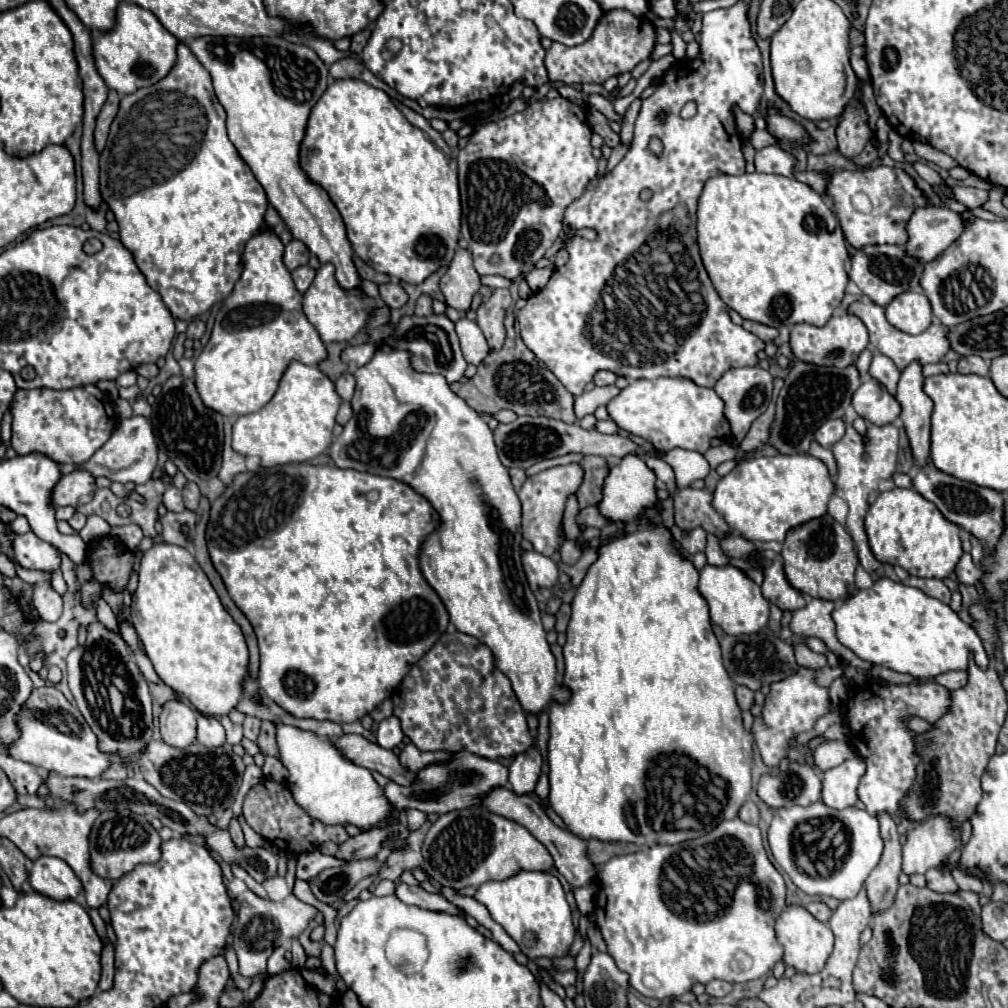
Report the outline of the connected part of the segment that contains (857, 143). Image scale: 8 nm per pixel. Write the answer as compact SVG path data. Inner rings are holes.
M854 99L850 105L846 105L846 109L836 121L838 149L846 157L858 155L864 145L874 137L874 131L868 125L868 113L860 99Z

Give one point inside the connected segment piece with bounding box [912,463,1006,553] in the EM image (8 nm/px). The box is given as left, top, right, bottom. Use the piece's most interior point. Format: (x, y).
(979, 510)

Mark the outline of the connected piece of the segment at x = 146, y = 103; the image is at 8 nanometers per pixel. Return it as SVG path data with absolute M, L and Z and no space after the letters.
M184 43L178 45L178 61L162 81L122 97L120 111L110 127L110 137L108 137L106 149L100 155L100 193L102 193L102 199L110 205L110 209L116 215L116 221L120 225L120 241L126 245L126 249L130 249L134 253L134 261L140 267L140 271L144 273L148 285L160 293L162 301L166 303L166 307L170 309L170 313L176 319L184 319L184 321L194 319L200 313L208 311L216 301L222 301L232 293L234 283L242 275L244 247L254 235L260 233L260 229L264 225L264 213L268 209L268 199L266 199L262 185L256 181L254 173L250 171L250 167L244 163L244 159L238 155L236 147L228 139L226 111L212 93L210 73L202 67L202 63L192 55L192 51Z

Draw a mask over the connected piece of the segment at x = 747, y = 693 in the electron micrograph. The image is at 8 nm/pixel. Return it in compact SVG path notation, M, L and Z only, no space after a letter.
M736 687L736 701L742 711L750 711L754 705L754 693L746 687Z

